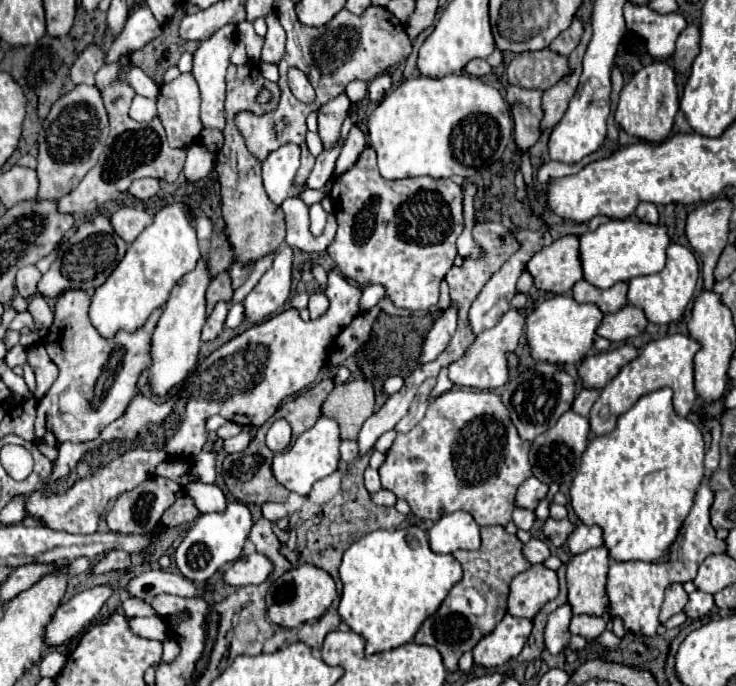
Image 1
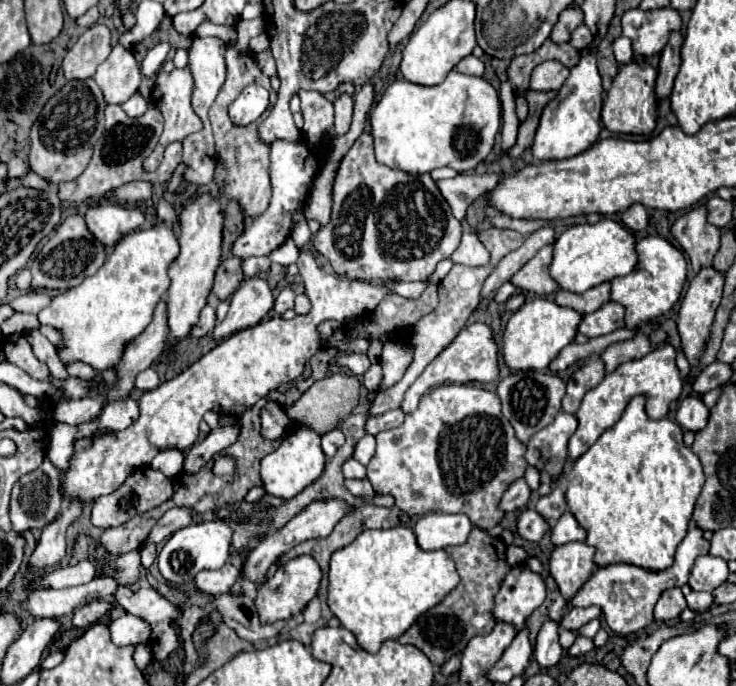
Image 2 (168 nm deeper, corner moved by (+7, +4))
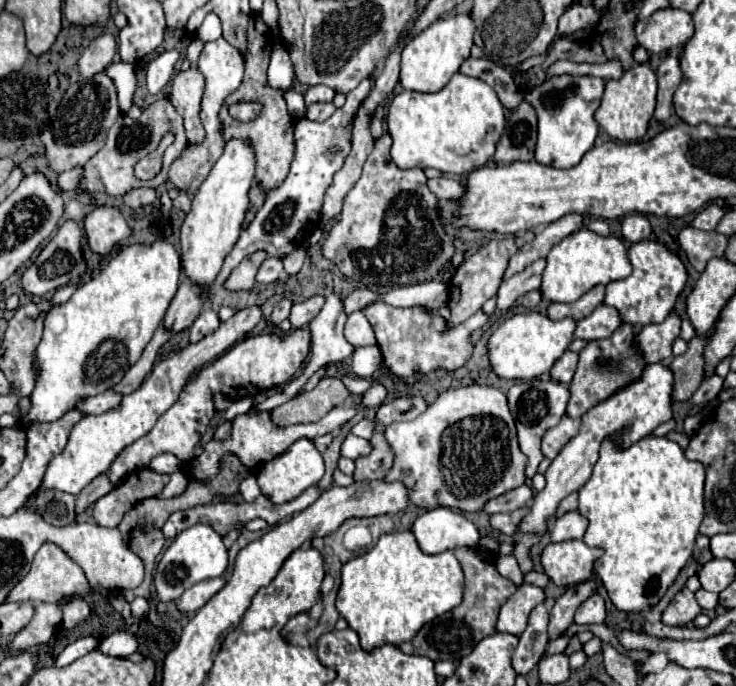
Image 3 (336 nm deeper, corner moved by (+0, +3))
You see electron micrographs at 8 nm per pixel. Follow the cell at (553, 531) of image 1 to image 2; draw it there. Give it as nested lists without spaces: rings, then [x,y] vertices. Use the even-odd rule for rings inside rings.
[[[531,508],[523,510],[517,518],[517,534],[523,540],[529,542],[539,542],[543,538],[543,534],[549,530],[549,524]]]

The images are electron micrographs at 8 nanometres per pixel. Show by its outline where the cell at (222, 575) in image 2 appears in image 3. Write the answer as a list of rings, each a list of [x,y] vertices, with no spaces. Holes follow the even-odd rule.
[[[212,577],[212,579],[204,579],[204,581],[192,585],[178,599],[180,611],[198,611],[224,587],[224,583],[226,583],[224,577]]]

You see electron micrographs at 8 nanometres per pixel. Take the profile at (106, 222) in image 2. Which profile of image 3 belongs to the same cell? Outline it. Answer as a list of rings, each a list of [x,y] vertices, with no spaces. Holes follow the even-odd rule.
[[[97,206],[94,211],[86,215],[84,225],[90,249],[102,255],[116,249],[118,241],[130,235],[130,225],[126,217],[113,206]]]

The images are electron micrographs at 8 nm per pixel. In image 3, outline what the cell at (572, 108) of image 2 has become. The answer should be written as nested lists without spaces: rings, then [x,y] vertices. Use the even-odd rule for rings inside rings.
[[[560,75],[550,81],[544,81],[540,87],[534,87],[524,95],[538,113],[538,143],[536,143],[536,161],[556,169],[570,169],[580,163],[580,159],[594,147],[598,135],[598,123],[594,119],[596,109],[604,93],[604,79],[598,77],[574,77]]]

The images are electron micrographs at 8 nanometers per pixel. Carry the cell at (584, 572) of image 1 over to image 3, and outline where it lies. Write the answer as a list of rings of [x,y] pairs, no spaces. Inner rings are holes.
[[[564,541],[564,543],[550,543],[542,551],[542,567],[544,573],[558,585],[558,587],[572,587],[582,581],[588,581],[594,573],[594,561],[600,559],[602,549],[590,549],[584,541]]]

